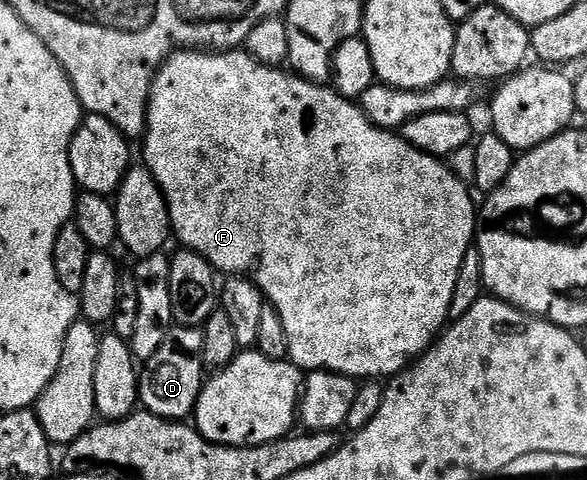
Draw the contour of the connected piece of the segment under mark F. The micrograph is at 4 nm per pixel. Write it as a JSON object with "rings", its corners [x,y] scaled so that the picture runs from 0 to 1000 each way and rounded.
{"rings":[[[310,100],[288,115],[261,163],[261,181],[254,194],[254,240],[247,252],[247,296],[245,352],[264,367],[271,392],[281,404],[281,423],[288,435],[288,467],[296,498],[308,502],[307,510],[319,521],[329,521],[339,533],[346,533],[363,552],[363,560],[383,575],[409,575],[426,579],[433,592],[445,602],[457,635],[475,650],[475,667],[482,667],[482,683],[489,683],[489,708],[492,710],[491,752],[513,769],[514,775],[535,771],[560,771],[566,779],[588,779],[603,792],[656,792],[673,779],[681,779],[692,763],[710,752],[760,685],[767,669],[765,644],[768,642],[768,617],[775,617],[775,583],[782,583],[782,558],[789,550],[789,533],[807,510],[813,483],[813,458],[816,452],[814,431],[806,431],[806,413],[799,406],[801,390],[785,373],[772,365],[770,352],[753,331],[736,329],[714,308],[707,308],[693,290],[683,285],[681,277],[668,271],[649,271],[615,231],[613,219],[603,206],[586,204],[567,185],[566,177],[545,171],[526,171],[509,154],[501,154],[486,142],[457,138],[441,125],[434,125],[416,102],[385,104],[382,108],[351,108],[334,100]]]}

